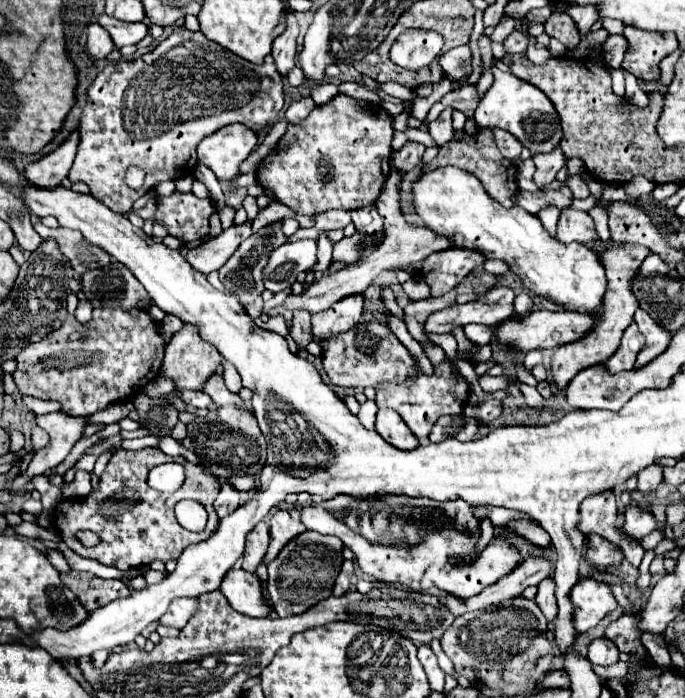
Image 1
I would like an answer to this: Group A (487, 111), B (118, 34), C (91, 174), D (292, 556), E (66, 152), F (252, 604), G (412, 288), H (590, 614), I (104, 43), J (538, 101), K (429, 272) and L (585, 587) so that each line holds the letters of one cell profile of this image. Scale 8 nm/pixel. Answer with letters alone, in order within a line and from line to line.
A J
B
C
D
E
F
G
H L
I
K

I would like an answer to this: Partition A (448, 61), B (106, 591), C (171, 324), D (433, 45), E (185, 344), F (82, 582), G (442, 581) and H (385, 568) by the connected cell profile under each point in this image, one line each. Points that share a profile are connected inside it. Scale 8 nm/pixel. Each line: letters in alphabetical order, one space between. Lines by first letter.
A
B F
C
D
E
G H

